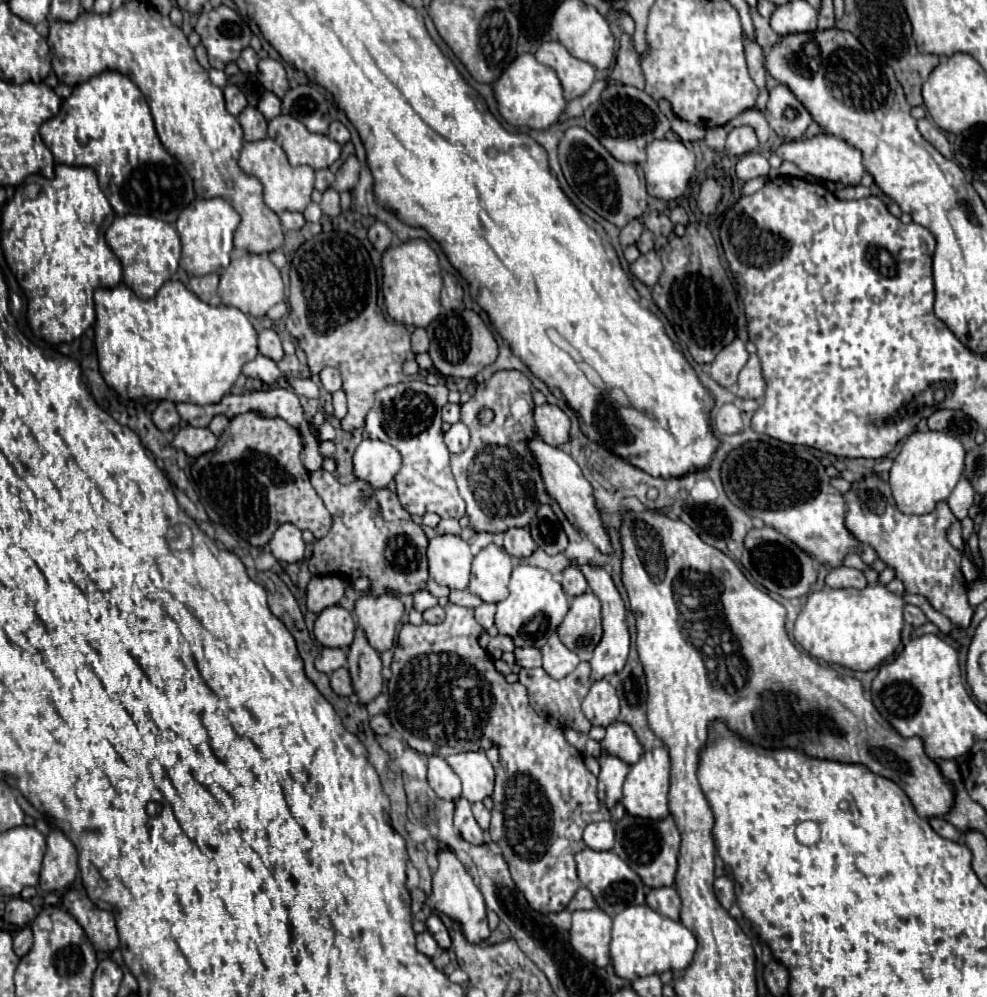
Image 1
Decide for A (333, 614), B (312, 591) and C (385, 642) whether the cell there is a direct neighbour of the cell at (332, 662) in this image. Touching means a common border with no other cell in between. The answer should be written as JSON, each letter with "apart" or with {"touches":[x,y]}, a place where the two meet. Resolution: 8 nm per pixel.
{"A":{"touches":[333,647]},"B":"apart","C":"apart"}

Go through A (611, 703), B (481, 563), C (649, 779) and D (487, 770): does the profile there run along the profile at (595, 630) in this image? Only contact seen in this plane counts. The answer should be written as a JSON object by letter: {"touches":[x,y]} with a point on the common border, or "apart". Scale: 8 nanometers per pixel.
{"A":"apart","B":"apart","C":"apart","D":"apart"}

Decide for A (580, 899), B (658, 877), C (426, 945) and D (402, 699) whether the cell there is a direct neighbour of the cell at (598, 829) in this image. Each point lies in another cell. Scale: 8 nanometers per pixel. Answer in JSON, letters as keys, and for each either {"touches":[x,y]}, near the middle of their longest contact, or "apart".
{"A":"apart","B":{"touches":[614,836]},"C":"apart","D":{"touches":[587,825]}}

